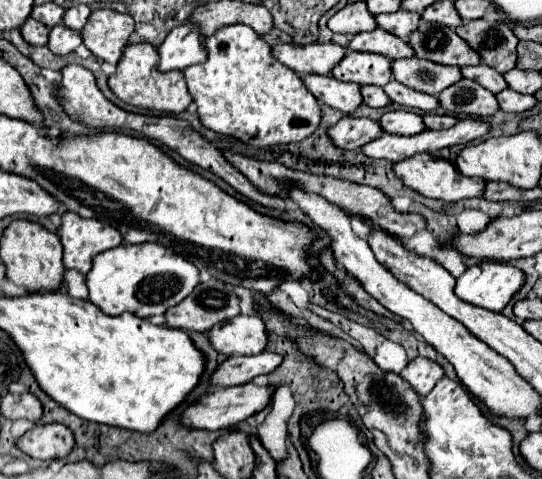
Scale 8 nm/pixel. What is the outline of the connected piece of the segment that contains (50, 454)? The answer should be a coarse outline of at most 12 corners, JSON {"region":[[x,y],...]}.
{"region":[[63,424],[27,430],[17,448],[39,460],[69,456],[73,434]]}

